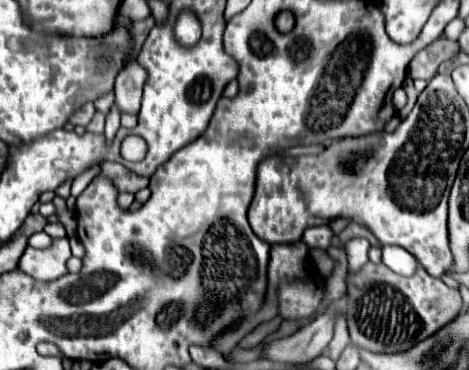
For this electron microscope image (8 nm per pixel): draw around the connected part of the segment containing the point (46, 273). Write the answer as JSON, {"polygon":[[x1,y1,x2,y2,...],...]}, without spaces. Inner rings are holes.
{"polygon":[[67,237,52,239,52,245,48,249,34,249,26,247,24,255,18,261,18,267,26,271,28,275,34,275,34,279,52,281,68,273,66,261,72,257,70,244]]}

